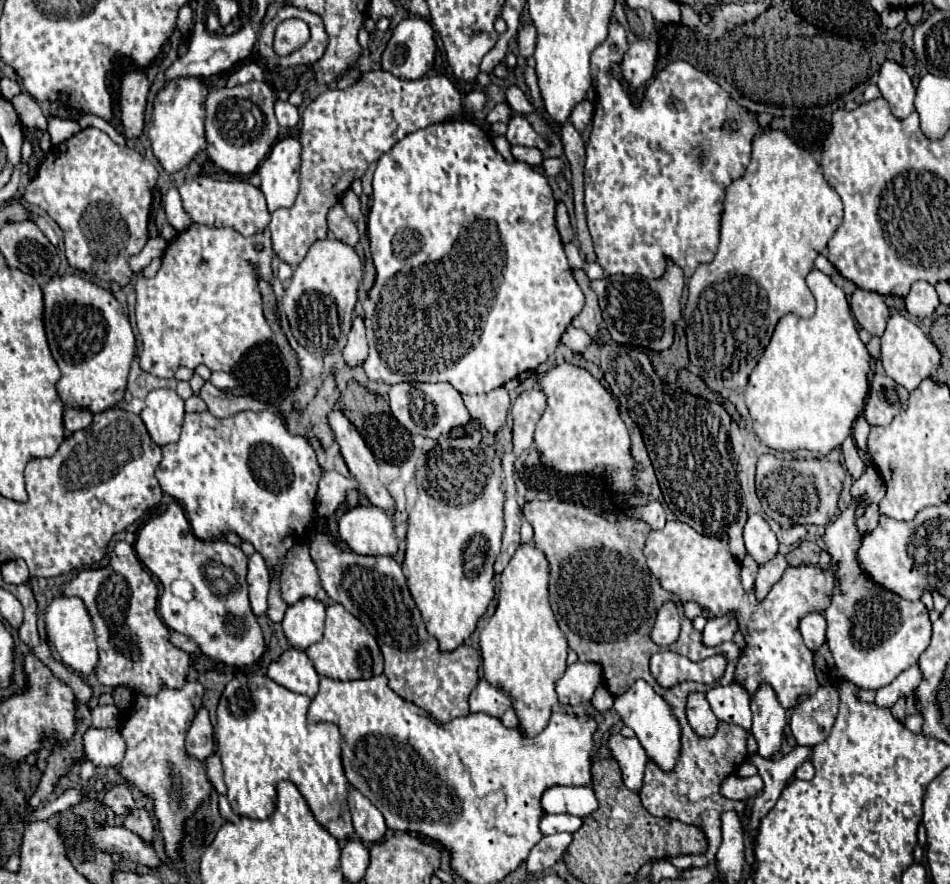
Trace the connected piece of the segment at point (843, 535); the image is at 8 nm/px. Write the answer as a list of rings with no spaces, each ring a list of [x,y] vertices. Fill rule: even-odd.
[[[868,466],[864,476],[854,482],[852,504],[828,524],[824,534],[826,552],[830,552],[830,556],[836,560],[838,568],[834,566],[834,570],[840,580],[832,596],[832,604],[824,616],[828,620],[828,646],[836,660],[840,678],[864,690],[878,690],[888,686],[900,672],[918,662],[920,654],[930,644],[932,622],[928,620],[928,610],[922,602],[906,602],[904,612],[904,600],[868,580],[868,576],[864,576],[856,564],[854,550],[860,546],[862,538],[854,526],[854,510],[860,494],[866,494],[868,502],[880,502],[884,498],[884,480],[874,466]]]

